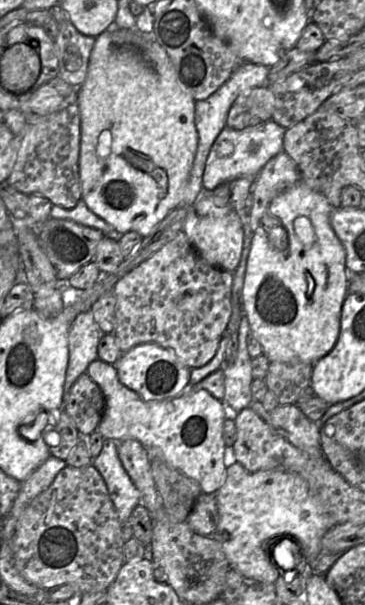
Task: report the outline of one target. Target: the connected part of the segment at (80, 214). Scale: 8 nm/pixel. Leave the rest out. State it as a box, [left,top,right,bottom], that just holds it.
[50,198,124,242]

